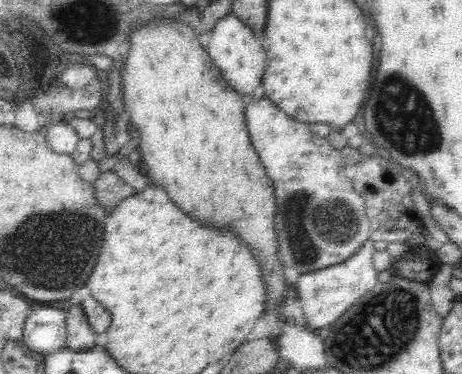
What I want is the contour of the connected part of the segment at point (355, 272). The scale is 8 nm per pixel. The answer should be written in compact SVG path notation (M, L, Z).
M368 239L363 247L342 263L336 263L322 270L299 274L295 288L304 311L307 325L314 331L331 326L355 304L367 291L370 291L379 281L373 260L377 253L374 242Z

